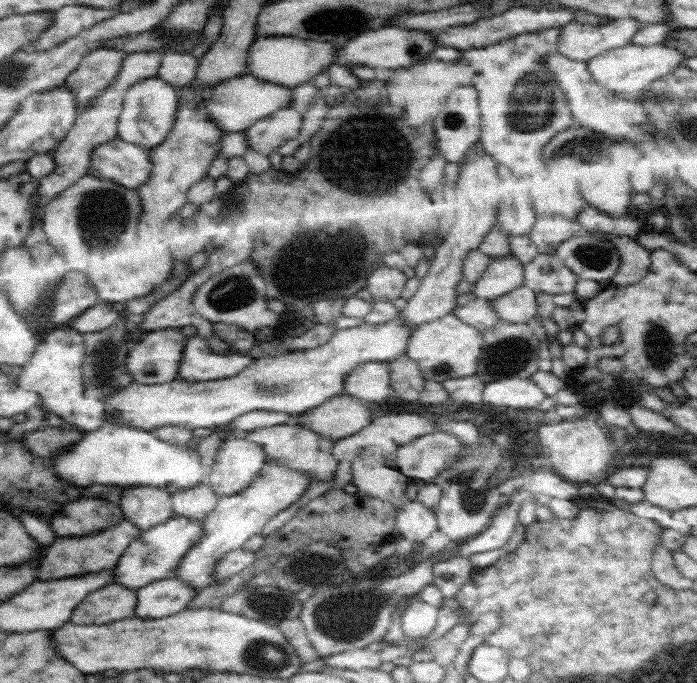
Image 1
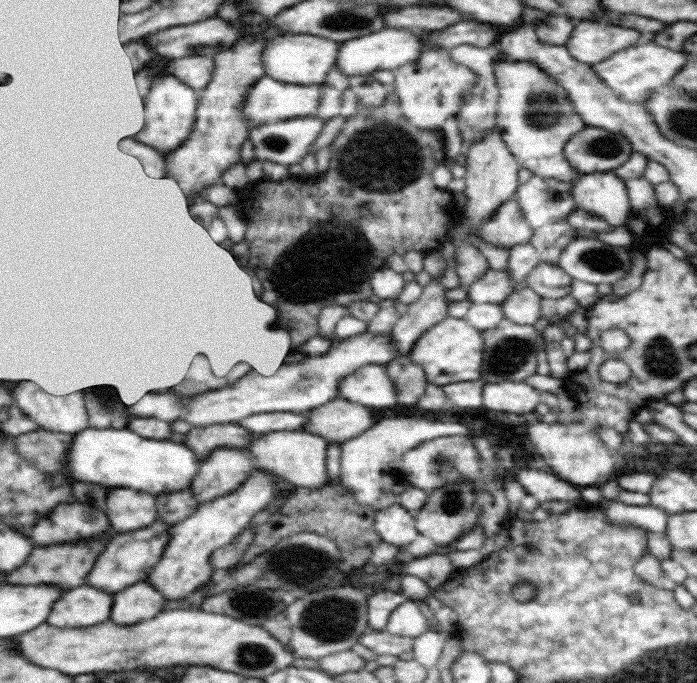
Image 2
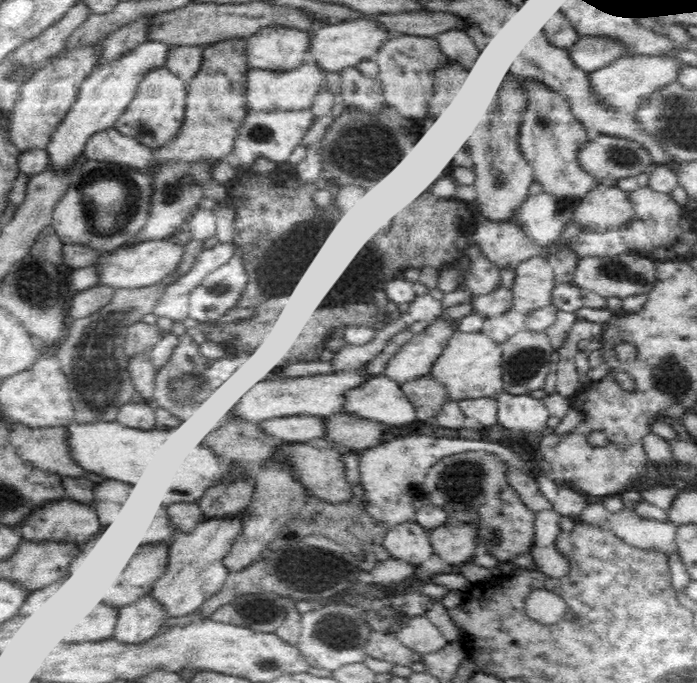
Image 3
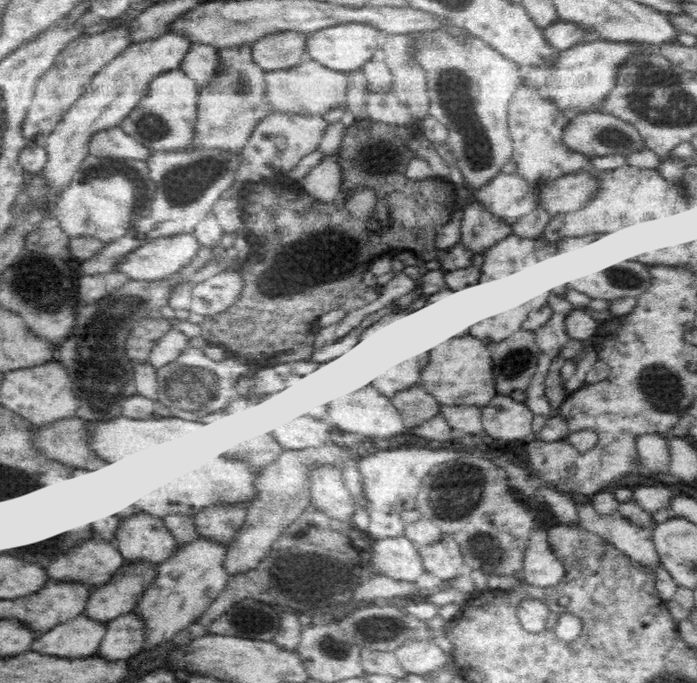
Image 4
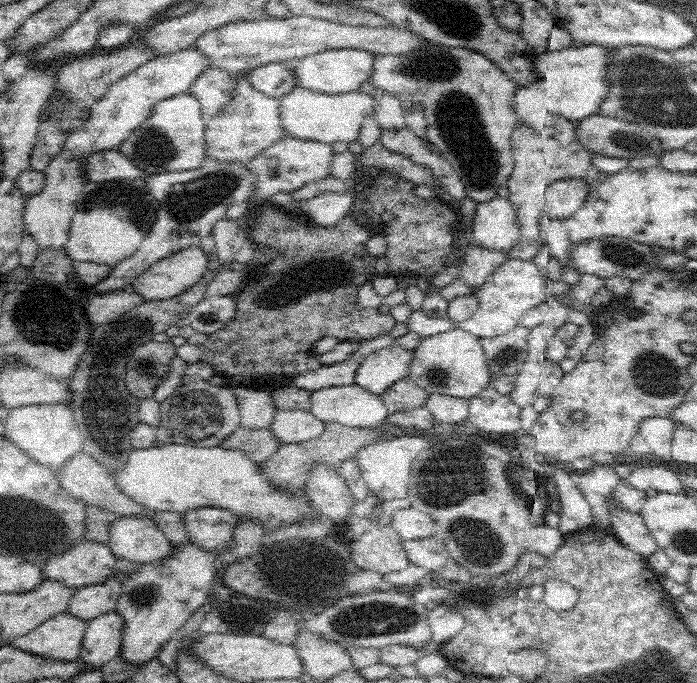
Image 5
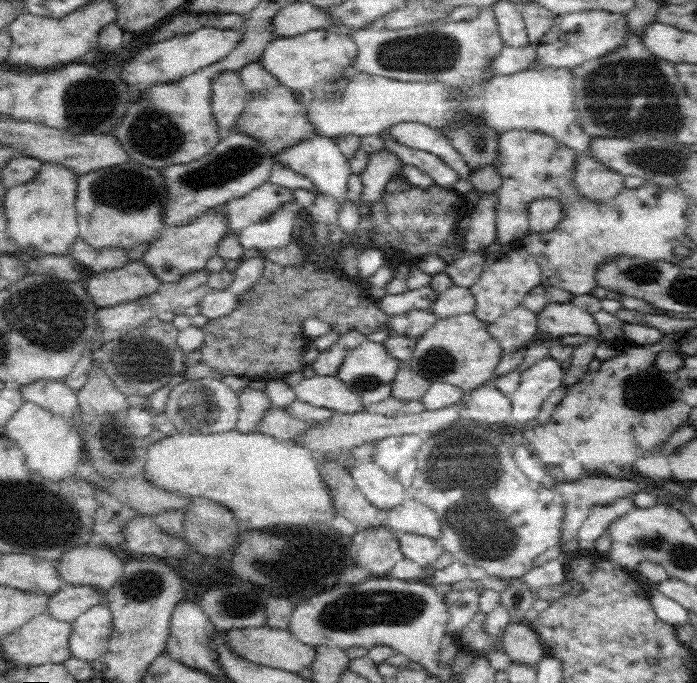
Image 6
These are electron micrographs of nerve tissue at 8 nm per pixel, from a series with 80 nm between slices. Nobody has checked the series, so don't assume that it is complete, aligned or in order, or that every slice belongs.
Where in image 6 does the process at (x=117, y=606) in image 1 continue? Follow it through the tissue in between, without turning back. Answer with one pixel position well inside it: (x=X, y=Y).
(x=44, y=641)

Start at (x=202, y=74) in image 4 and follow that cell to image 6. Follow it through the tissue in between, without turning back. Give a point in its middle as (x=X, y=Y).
(x=229, y=96)

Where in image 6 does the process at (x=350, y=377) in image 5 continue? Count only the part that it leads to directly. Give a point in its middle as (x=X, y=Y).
(x=328, y=363)

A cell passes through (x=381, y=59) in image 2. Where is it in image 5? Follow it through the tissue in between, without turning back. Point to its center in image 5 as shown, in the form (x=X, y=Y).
(x=335, y=72)

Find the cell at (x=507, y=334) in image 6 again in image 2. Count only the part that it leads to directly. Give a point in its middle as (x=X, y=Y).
(x=512, y=351)

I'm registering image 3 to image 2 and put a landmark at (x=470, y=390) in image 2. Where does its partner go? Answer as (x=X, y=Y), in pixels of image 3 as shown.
(x=490, y=406)

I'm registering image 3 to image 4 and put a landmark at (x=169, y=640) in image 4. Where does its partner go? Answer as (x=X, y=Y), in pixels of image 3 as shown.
(x=172, y=631)

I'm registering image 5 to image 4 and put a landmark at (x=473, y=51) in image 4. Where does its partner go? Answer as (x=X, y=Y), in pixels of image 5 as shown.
(x=477, y=76)

